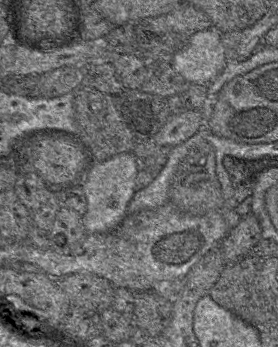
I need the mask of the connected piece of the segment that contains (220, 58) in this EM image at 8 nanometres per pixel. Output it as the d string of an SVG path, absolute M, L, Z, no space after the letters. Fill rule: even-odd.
M213 27L195 33L171 64L190 84L213 82L227 64L222 33Z

